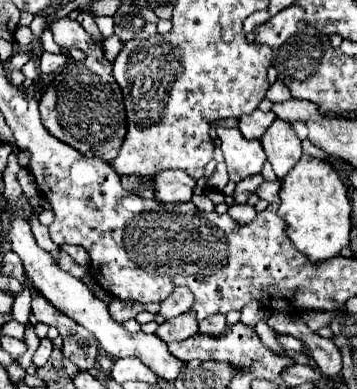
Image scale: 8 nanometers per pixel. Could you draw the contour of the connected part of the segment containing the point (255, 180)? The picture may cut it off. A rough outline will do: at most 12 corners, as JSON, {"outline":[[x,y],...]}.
{"outline":[[263,175],[243,179],[233,193],[237,203],[247,203],[263,181]]}

